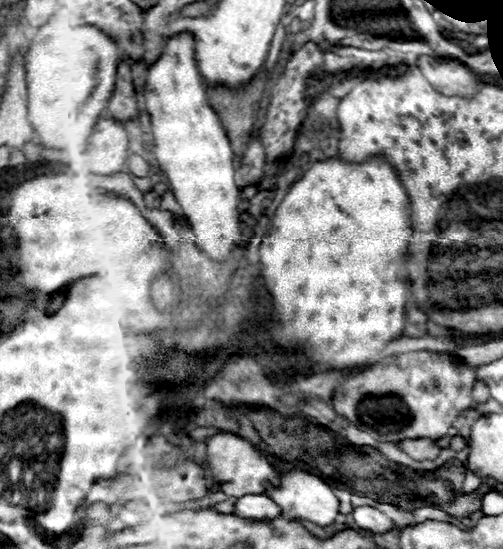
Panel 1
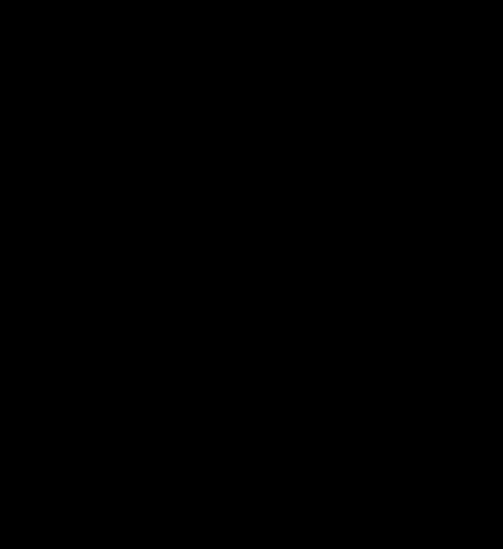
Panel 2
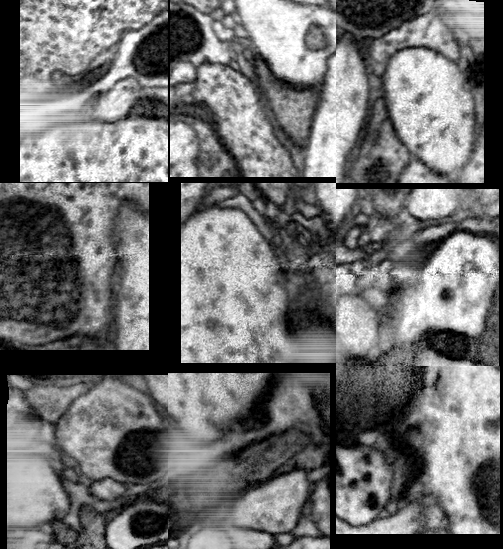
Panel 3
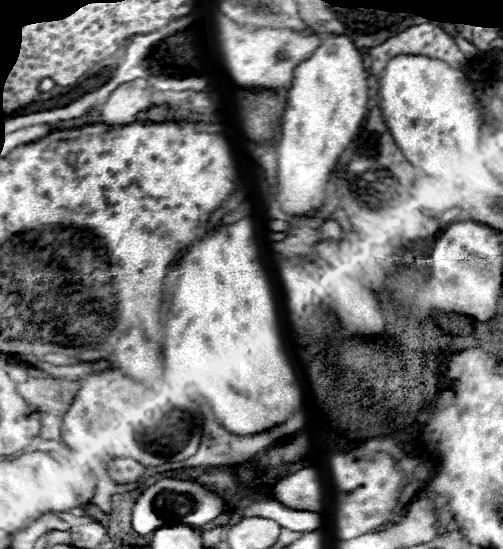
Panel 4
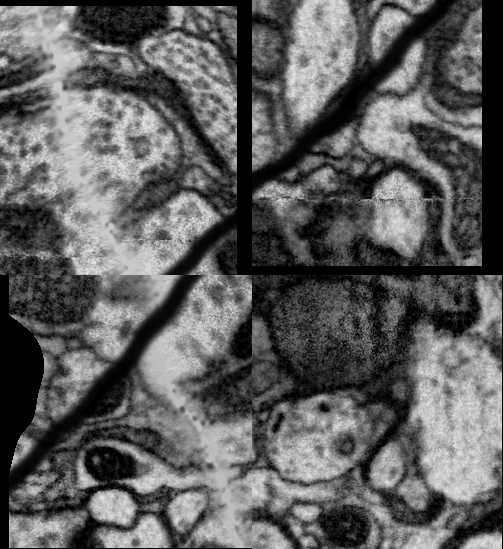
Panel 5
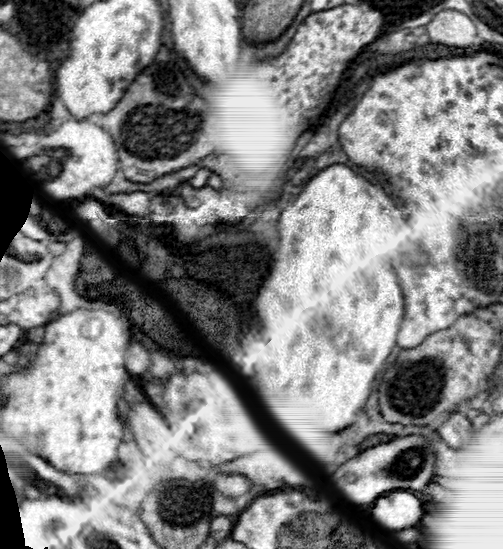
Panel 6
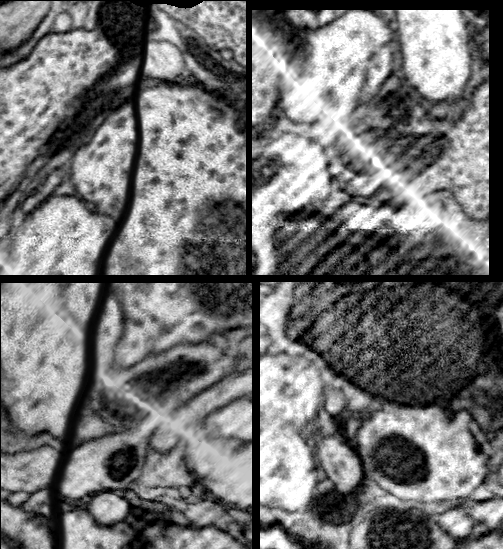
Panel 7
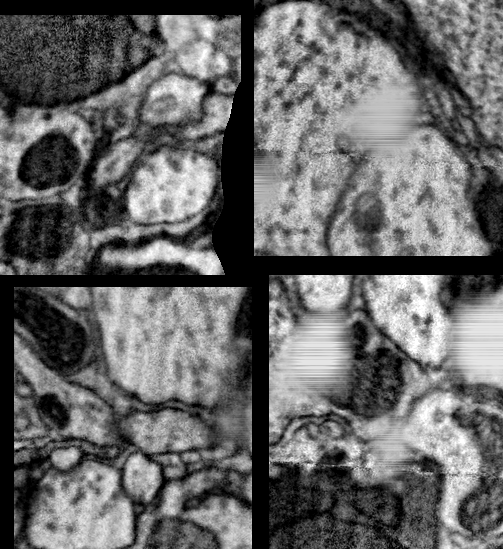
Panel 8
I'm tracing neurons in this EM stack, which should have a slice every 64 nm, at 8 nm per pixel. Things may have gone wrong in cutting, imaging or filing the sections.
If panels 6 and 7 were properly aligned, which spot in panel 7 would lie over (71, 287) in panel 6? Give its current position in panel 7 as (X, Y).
(273, 326)

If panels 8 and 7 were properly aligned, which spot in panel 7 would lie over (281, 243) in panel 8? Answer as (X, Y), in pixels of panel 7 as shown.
(170, 336)

